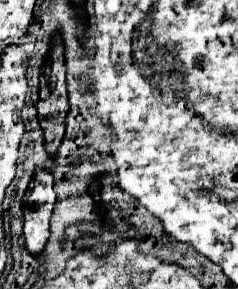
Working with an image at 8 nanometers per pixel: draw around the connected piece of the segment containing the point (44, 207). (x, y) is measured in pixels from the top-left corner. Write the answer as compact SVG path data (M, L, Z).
M37 167L23 197L25 247L33 255L39 255L49 239L49 219L55 205L53 183L53 175L45 167Z

